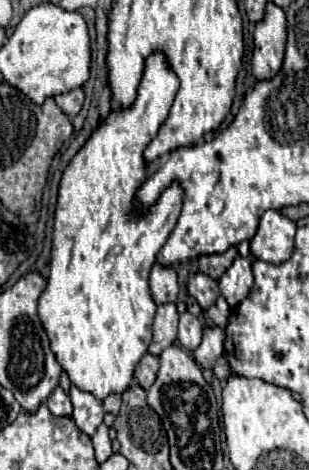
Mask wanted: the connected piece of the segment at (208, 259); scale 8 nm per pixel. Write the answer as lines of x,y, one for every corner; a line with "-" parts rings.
231,249
231,251
225,251
225,253
213,253
213,255
201,255
197,261
199,261
199,269
213,277
213,279
219,279
227,267
233,263
233,259
237,257
237,251

